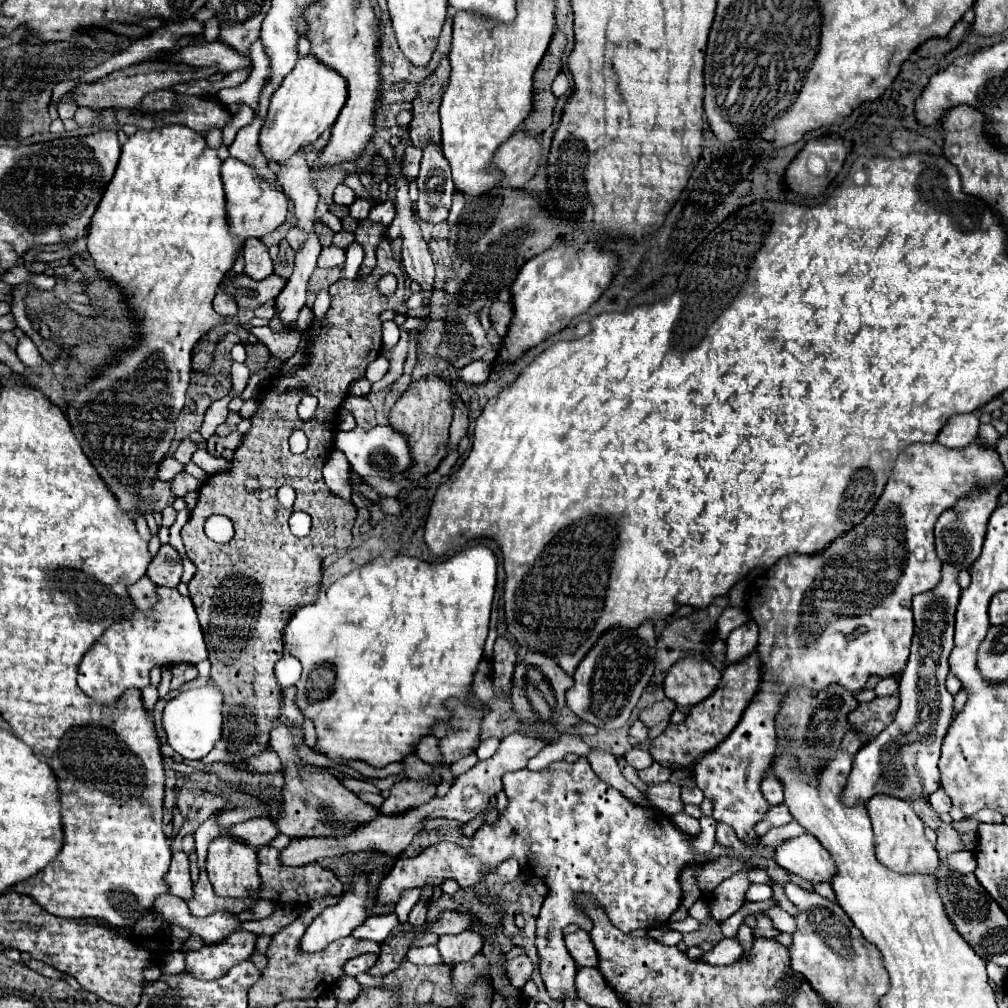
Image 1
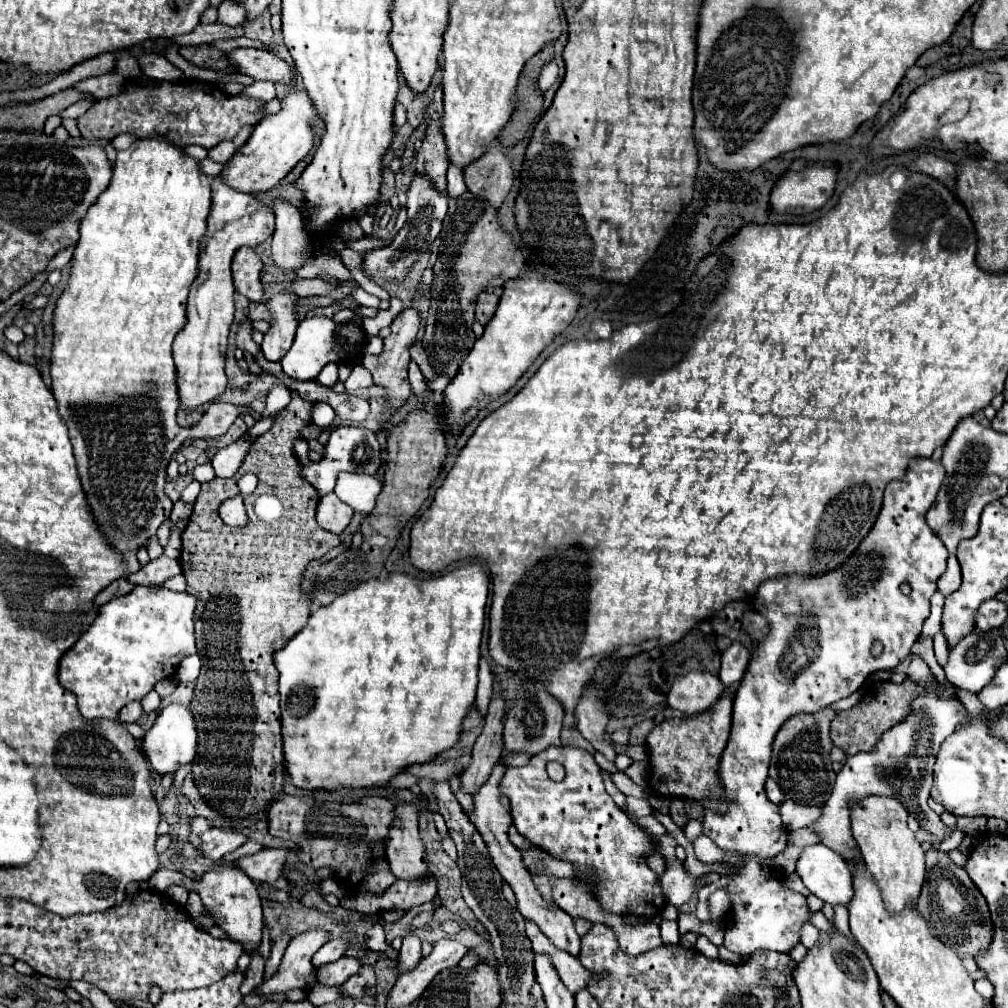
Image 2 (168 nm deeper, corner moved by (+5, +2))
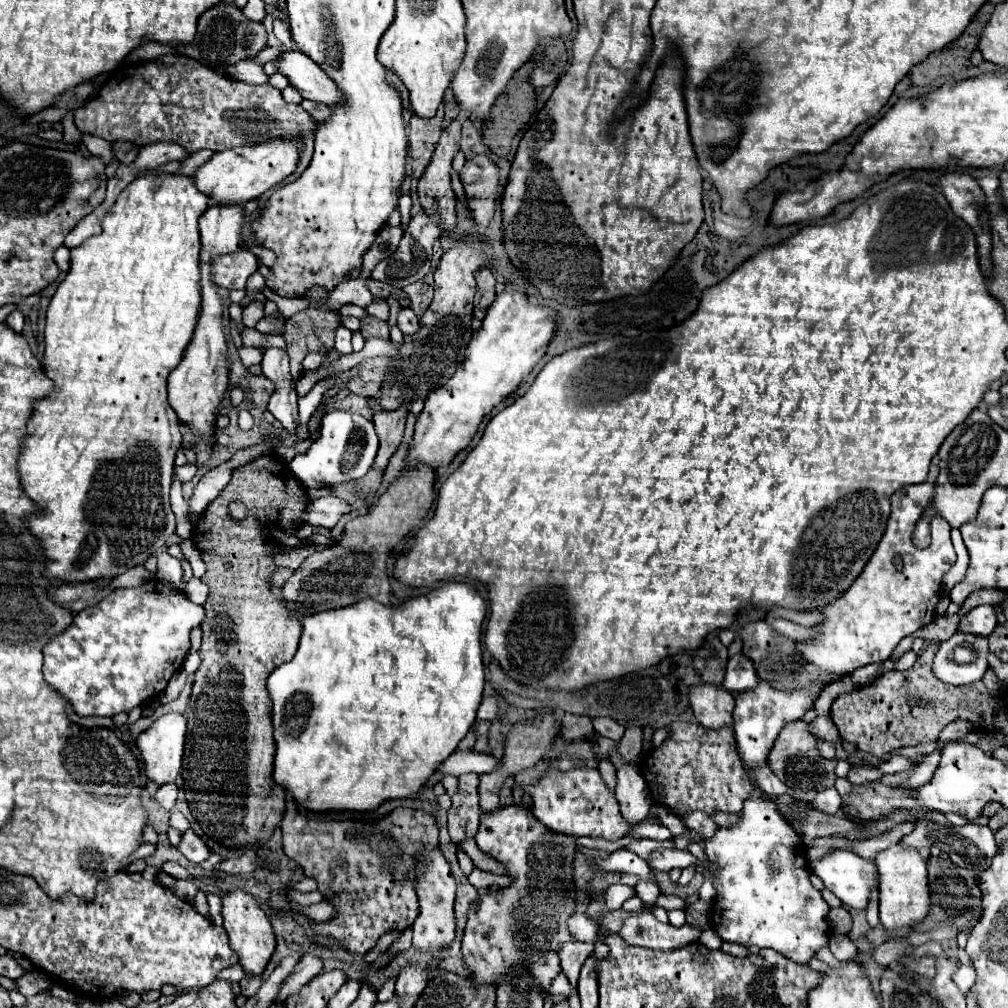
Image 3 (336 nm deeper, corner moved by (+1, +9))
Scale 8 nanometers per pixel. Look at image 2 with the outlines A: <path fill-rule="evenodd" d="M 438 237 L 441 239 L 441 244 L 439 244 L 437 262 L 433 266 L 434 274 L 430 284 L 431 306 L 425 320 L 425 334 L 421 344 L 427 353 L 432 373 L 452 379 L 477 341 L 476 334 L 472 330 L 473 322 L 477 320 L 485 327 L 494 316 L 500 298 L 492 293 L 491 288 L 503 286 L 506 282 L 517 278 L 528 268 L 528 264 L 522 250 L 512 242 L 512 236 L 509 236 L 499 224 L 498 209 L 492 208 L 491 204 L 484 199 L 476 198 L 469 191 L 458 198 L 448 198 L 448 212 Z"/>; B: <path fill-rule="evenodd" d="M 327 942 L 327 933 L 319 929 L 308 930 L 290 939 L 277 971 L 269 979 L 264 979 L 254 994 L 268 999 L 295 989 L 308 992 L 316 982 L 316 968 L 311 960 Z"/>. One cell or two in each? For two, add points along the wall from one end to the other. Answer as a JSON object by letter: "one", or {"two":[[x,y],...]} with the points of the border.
{"A":{"two":[[490,289],[482,291],[475,299],[474,317],[476,319]]},"B":"one"}

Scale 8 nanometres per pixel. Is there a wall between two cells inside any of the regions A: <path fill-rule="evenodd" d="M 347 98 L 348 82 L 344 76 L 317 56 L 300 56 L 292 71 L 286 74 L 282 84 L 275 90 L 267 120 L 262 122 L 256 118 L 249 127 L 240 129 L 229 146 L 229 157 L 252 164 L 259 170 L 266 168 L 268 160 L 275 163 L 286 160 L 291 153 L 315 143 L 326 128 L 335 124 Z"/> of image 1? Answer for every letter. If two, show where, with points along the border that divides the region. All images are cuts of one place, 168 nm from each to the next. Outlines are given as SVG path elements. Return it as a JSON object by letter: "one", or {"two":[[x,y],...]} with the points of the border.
{"A":{"two":[[262,122],[258,135],[259,150],[268,159]]}}

